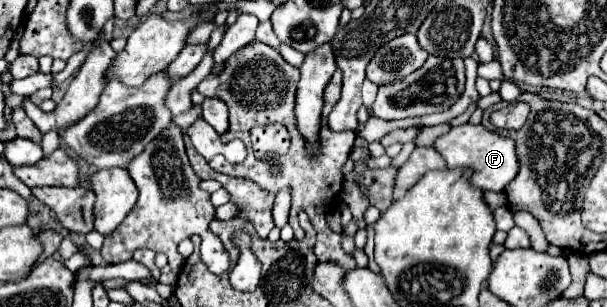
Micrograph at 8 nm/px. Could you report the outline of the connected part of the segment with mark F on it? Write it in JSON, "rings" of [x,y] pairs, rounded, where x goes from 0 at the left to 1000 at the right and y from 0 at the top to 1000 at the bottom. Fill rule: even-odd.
{"rings":[[[763,404],[746,410],[733,443],[723,443],[717,456],[717,489],[733,515],[736,547],[779,547],[776,599],[783,599],[792,619],[812,619],[825,625],[855,560],[855,521],[848,502],[848,463],[835,443],[825,443],[819,430],[809,430],[796,417],[792,404]]]}

